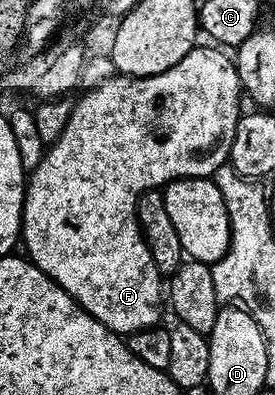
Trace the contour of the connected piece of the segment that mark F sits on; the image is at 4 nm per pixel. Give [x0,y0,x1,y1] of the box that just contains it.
[21,45,241,336]

